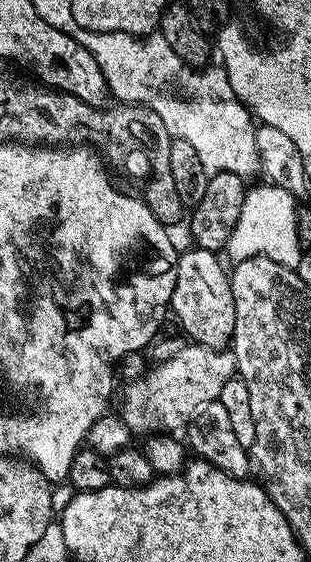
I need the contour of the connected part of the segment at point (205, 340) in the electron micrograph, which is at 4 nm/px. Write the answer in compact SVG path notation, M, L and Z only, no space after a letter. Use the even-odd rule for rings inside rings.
M192 246L178 256L175 265L175 284L171 298L170 314L180 323L182 334L192 343L200 343L202 347L226 348L231 341L233 325L235 324L235 306L233 305L233 289L228 268L219 264L220 256L213 251L206 251L200 247Z

